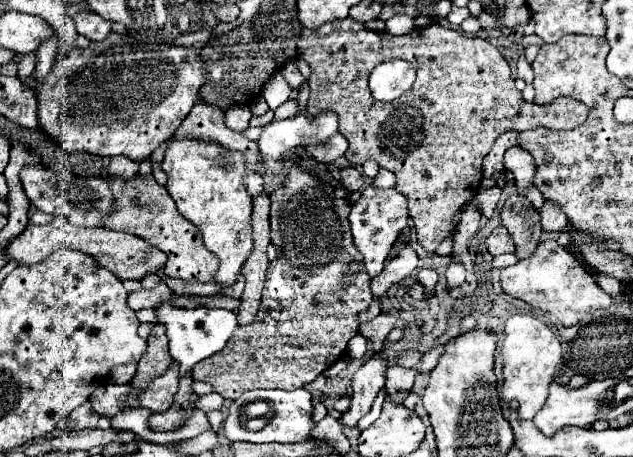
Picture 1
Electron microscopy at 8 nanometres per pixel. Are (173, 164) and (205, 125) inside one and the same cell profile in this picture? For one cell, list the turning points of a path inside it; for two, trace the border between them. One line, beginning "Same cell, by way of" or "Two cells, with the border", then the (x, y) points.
Two cells, with the border (161, 164), (168, 144), (179, 142), (180, 140), (201, 140), (207, 143), (216, 143), (225, 146), (227, 149), (242, 153), (248, 168)

